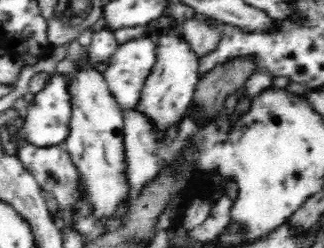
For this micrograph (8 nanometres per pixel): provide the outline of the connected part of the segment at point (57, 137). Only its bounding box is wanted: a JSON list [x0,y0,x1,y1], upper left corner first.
[23,69,73,149]

